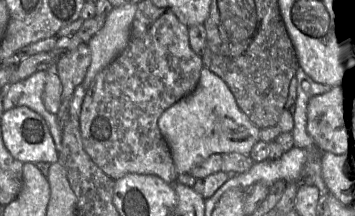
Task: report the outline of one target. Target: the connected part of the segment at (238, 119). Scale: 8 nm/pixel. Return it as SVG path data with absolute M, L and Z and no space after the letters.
M206 67L201 70L195 90L166 109L158 119L158 127L170 148L178 174L188 173L214 153L249 155L259 141L260 132L238 107L228 85Z

